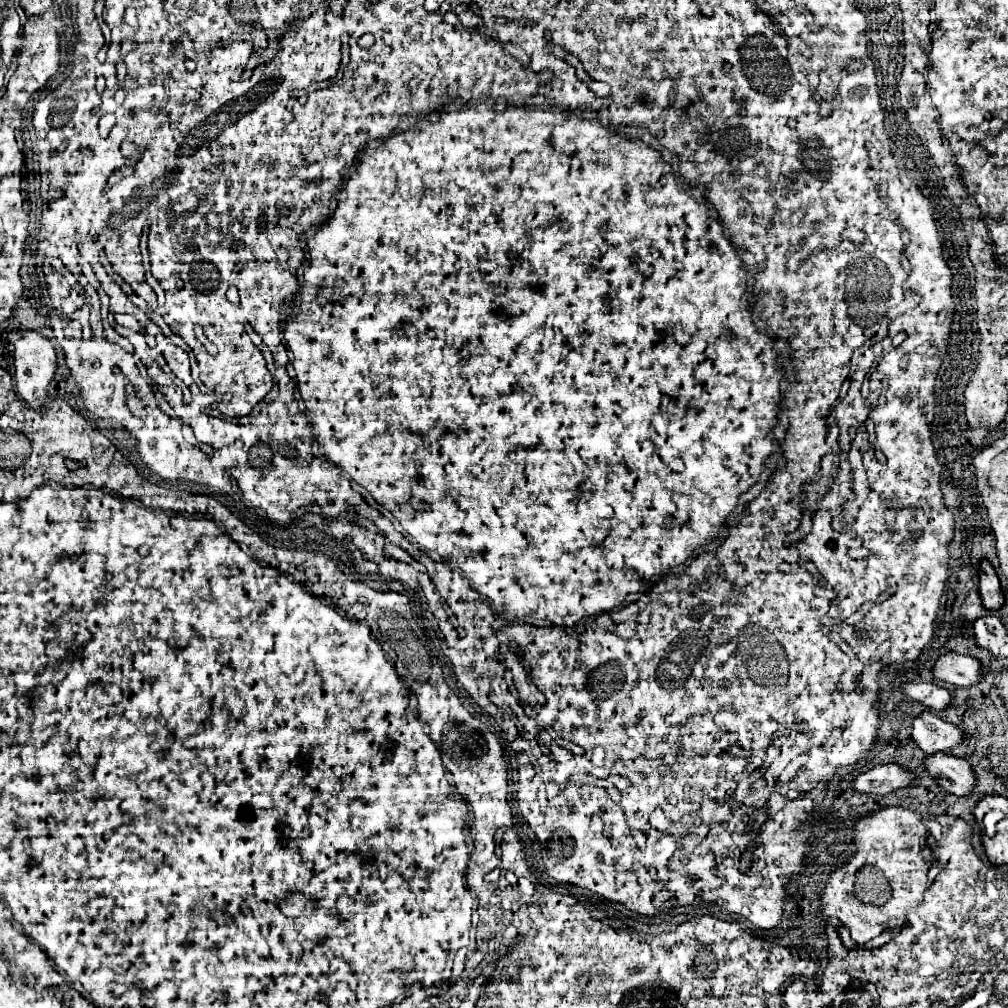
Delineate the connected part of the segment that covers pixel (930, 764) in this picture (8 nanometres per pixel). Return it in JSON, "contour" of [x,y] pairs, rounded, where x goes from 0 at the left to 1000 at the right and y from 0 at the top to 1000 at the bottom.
{"contour":[[[927,748],[923,752],[919,752],[917,760],[921,762],[923,770],[927,770],[933,778],[933,782],[937,782],[942,788],[948,790],[962,790],[964,782],[968,778],[968,770],[964,760],[948,750],[940,750],[940,748]]]}

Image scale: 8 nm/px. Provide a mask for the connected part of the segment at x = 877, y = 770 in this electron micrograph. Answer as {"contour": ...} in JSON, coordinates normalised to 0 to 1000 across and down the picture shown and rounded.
{"contour":[[[875,758],[875,760],[867,760],[865,764],[853,768],[847,774],[847,782],[851,786],[879,790],[891,782],[905,780],[907,774],[909,774],[909,768],[895,762],[893,758]]]}

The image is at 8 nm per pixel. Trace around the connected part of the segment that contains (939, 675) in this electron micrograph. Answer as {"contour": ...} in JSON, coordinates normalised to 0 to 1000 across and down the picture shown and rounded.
{"contour":[[[940,647],[931,653],[927,673],[946,681],[966,681],[974,675],[974,657],[964,651]]]}

